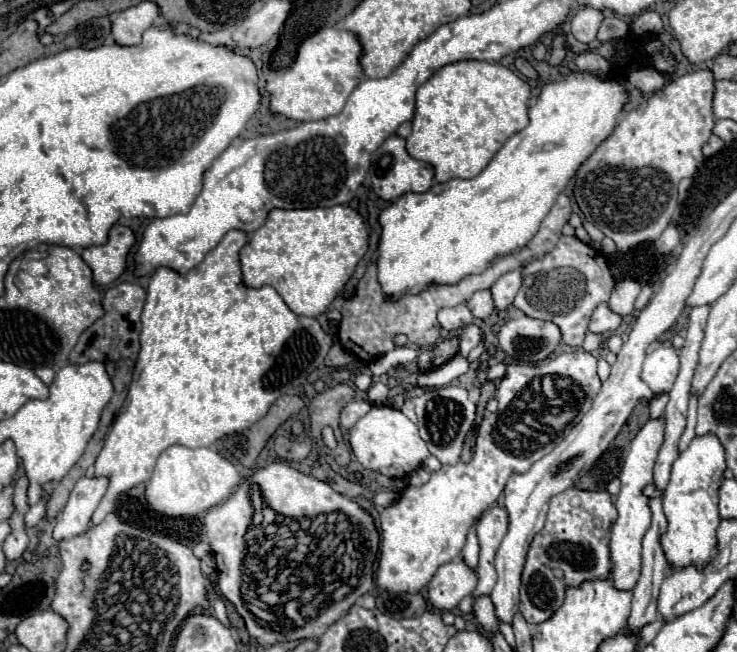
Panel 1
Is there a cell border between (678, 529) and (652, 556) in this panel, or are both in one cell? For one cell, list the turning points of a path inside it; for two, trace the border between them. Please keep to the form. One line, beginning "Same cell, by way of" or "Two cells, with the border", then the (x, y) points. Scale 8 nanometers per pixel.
Two cells, with the border (662, 497), (663, 510), (667, 517), (668, 526), (667, 533), (661, 536), (660, 541), (671, 568)

